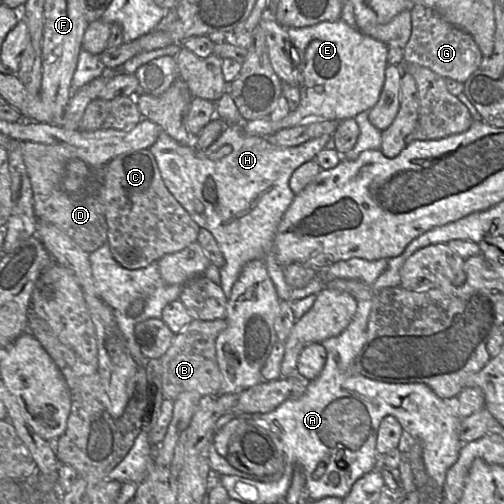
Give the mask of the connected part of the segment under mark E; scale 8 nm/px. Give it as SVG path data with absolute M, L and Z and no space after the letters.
M342 19L323 21L302 28L290 27L286 28L286 31L297 57L299 106L279 121L271 121L268 117L243 121L244 130L248 135L269 136L280 129L294 127L307 121L354 119L359 113L369 112L375 106L383 88L388 65L388 46L385 43L360 33L359 29L352 28Z

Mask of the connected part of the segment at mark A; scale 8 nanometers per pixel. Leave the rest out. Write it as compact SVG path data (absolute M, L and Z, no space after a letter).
M372 300L357 301L356 314L354 318L352 319L352 321L350 322L350 324L347 326L347 328L341 334L335 337L323 340L321 342L321 344L325 347L327 351L327 359L326 359L325 365L320 375L317 378L315 378L314 380L308 381L306 391L302 397L296 400L287 399L271 412L252 413L251 416L246 416L246 419L253 420L256 426L261 427L268 433L271 439L274 440L273 442L278 448L278 451L281 454L283 461L284 461L284 453L285 453L288 457L288 462L290 462L290 466L296 465L302 468L306 477L307 497L310 500L316 501L325 497L337 497L337 498L343 499L345 496L348 495L353 484L359 478L361 478L364 474L368 473L369 471L375 468L377 463L380 462L379 454L376 451L376 442L377 442L379 425L384 417L388 415L394 416L401 424L402 429L408 434L410 434L414 439L420 442L421 448L422 448L423 461L424 461L425 469L429 476L430 484L432 486L437 487L440 490L441 499L442 499L442 490L445 483L443 480L443 475L446 475L448 469L457 461L459 452L463 446L463 443L460 441L460 438L459 438L459 431L460 431L461 422L463 418L460 417L456 411L456 398L441 399L432 391L431 388L421 383L385 383L385 382L372 380L365 376L354 373L354 367L353 367L354 360L367 341L368 320L369 320L369 315L372 309L372 304L373 304Z

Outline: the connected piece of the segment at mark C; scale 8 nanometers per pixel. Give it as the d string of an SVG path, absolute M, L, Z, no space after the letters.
M149 148L115 157L104 166L102 178L101 203L105 210L108 244L113 258L122 267L145 268L166 254L198 242L200 226L165 186Z

